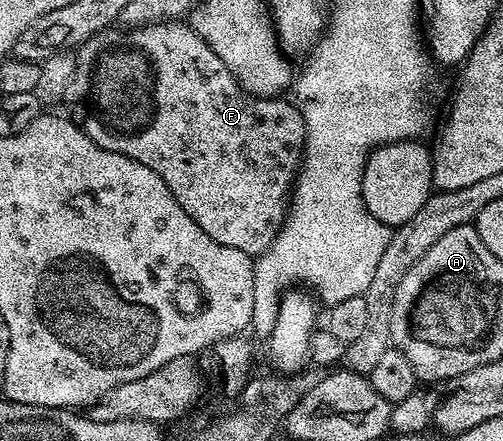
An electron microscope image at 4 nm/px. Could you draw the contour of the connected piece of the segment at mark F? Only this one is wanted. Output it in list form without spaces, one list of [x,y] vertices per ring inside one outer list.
[[[180,20],[158,22],[150,26],[137,26],[123,31],[125,34],[116,34],[113,38],[105,37],[103,40],[85,42],[75,51],[76,67],[74,80],[70,80],[70,88],[66,88],[63,105],[68,106],[67,113],[73,122],[102,148],[110,152],[118,152],[122,156],[130,156],[130,160],[138,160],[138,164],[146,164],[174,192],[174,200],[182,204],[185,212],[210,236],[210,240],[218,240],[218,244],[226,244],[226,248],[238,248],[238,252],[246,252],[253,256],[266,253],[278,232],[284,227],[284,219],[290,205],[290,195],[294,189],[296,175],[304,156],[304,137],[308,135],[304,127],[304,118],[299,109],[291,101],[283,102],[283,97],[259,98],[256,94],[249,94],[243,90],[240,81],[218,60],[218,56],[192,31],[191,25]]]

